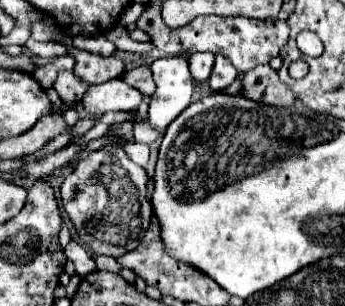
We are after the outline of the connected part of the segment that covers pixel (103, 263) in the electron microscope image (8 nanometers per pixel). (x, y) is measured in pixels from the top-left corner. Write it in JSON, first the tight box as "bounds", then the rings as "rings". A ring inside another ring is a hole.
{"bounds":[92,254,120,272],"rings":[[[92,254],[92,260],[96,262],[96,268],[98,270],[108,270],[108,272],[120,272],[120,264],[112,258],[112,256],[96,256]]]}

